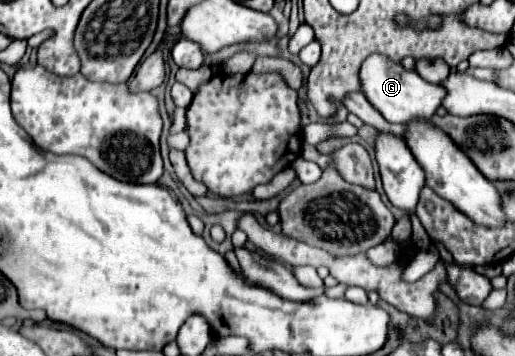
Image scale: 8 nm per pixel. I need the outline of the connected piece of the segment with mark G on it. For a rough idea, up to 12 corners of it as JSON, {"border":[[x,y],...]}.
{"border":[[378,55],[362,63],[362,91],[390,123],[432,117],[442,85]]}

